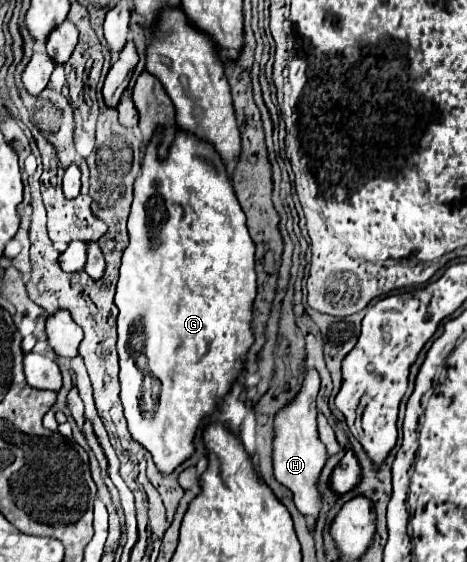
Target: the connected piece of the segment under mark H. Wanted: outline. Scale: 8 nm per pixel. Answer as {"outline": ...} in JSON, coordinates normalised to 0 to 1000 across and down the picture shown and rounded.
{"outline":[[[657,637],[649,641],[649,651],[653,651],[653,669],[649,669],[645,694],[632,701],[632,708],[615,722],[606,722],[589,737],[585,829],[589,829],[589,851],[627,875],[627,890],[632,890],[632,900],[640,904],[640,911],[649,918],[679,922],[683,904],[687,904],[687,886],[675,868],[675,858],[700,819],[700,804],[679,776],[679,751],[675,751],[675,740],[679,740],[675,708],[683,698],[687,673],[683,673],[683,662],[675,658],[675,651],[666,651],[657,644]]]}

